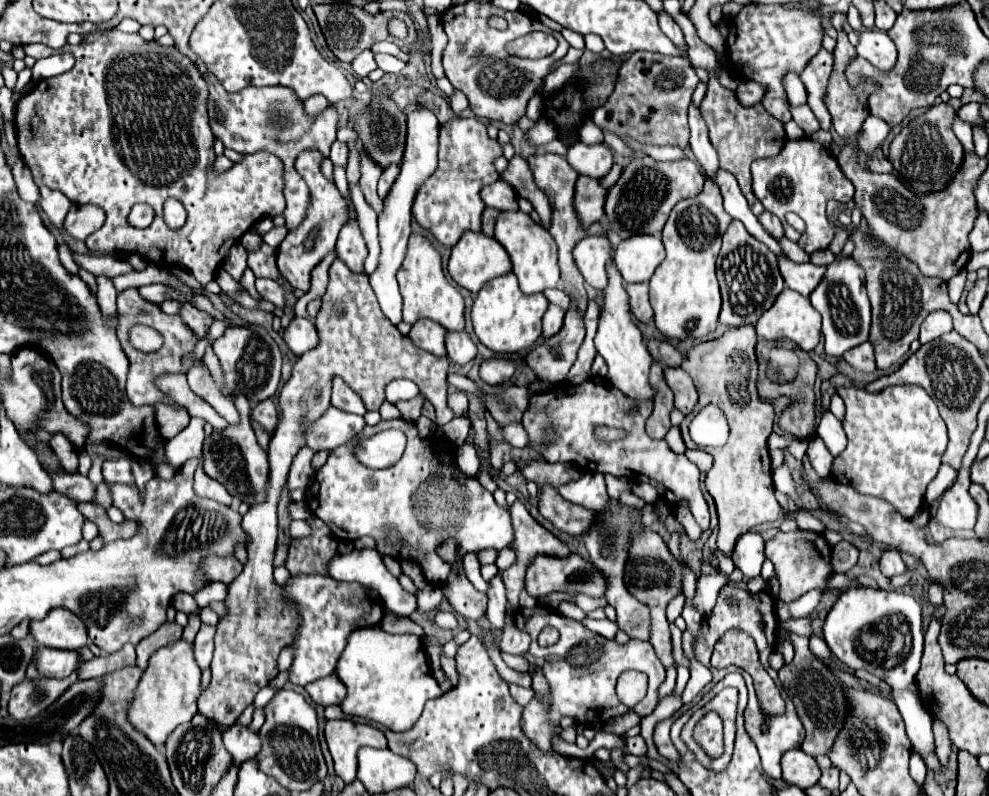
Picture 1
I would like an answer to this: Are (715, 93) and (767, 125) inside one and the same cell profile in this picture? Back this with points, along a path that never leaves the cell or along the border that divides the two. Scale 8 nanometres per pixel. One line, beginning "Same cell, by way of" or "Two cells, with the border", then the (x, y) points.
Same cell, by way of (738, 128)

